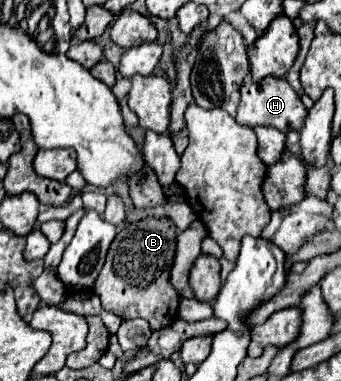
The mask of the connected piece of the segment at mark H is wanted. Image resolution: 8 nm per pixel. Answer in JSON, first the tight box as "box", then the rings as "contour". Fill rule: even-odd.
{"box":[235,78,303,132],"contour":[[[263,78],[261,82],[245,82],[241,86],[241,102],[237,108],[235,116],[237,124],[243,126],[253,126],[253,124],[263,124],[263,126],[273,126],[279,132],[289,132],[289,130],[299,130],[303,122],[303,102],[301,96],[291,88],[291,84],[285,78]]]}

